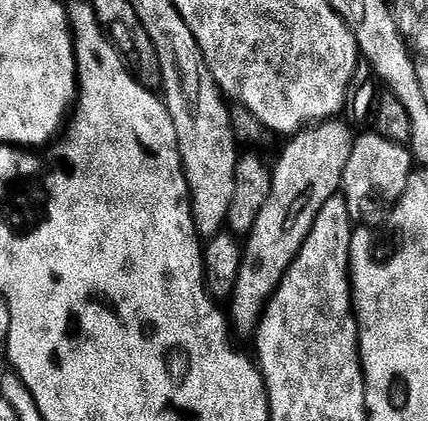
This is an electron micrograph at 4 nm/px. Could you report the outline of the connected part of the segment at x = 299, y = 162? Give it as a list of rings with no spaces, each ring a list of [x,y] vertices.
[[[335,117],[325,119],[323,123],[312,123],[303,127],[296,135],[285,140],[286,148],[278,155],[278,164],[272,167],[272,189],[268,193],[268,201],[264,201],[264,209],[260,209],[260,217],[249,235],[245,236],[242,249],[240,277],[236,277],[236,289],[228,300],[228,322],[233,334],[253,336],[258,330],[258,322],[266,312],[266,304],[274,296],[274,291],[292,265],[292,261],[300,253],[320,209],[342,189],[344,169],[348,165],[348,157],[352,157],[352,145],[356,138],[349,122]]]

